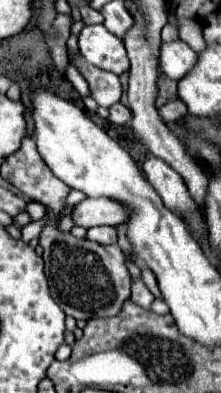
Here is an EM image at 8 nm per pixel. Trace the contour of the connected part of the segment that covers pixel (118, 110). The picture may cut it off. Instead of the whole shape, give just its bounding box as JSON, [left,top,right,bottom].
[109,103,131,125]

